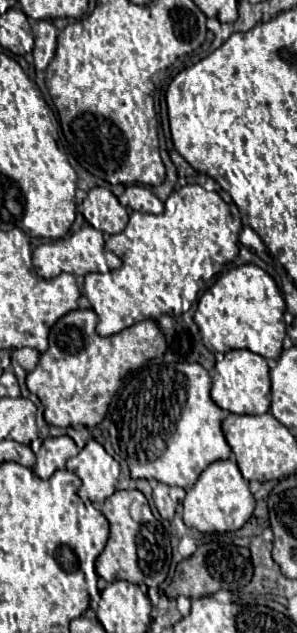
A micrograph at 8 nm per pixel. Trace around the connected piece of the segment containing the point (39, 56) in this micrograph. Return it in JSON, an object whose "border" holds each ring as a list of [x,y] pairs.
{"border":[[[48,21],[32,23],[32,33],[34,33],[34,51],[32,51],[34,67],[38,71],[44,71],[56,51],[56,27]]]}

